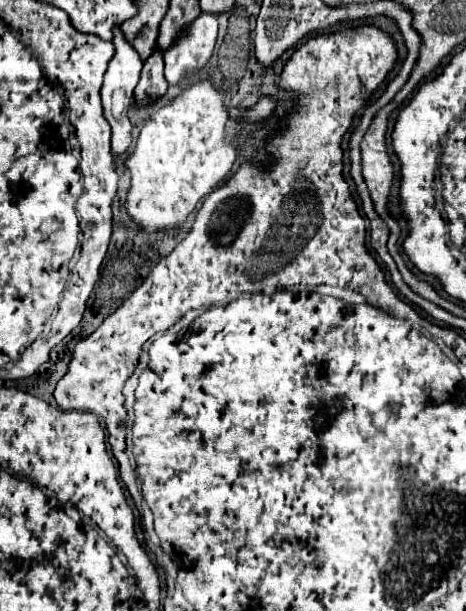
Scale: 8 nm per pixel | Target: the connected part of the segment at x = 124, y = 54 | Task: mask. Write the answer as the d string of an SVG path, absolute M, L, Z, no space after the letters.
M114 28L116 54L108 64L102 94L132 94L138 84L138 74L142 70L142 60L136 56L134 48L126 42L120 28Z

